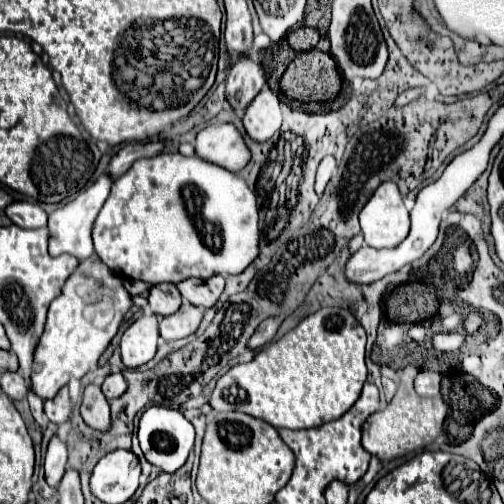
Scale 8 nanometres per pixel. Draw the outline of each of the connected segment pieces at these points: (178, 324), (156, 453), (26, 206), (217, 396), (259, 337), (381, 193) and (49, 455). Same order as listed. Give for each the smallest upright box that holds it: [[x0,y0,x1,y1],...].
[[158,302,204,340],[138,406,194,472],[6,202,48,228],[210,308,366,428],[248,318,280,350],[360,182,410,248],[44,436,66,486]]

